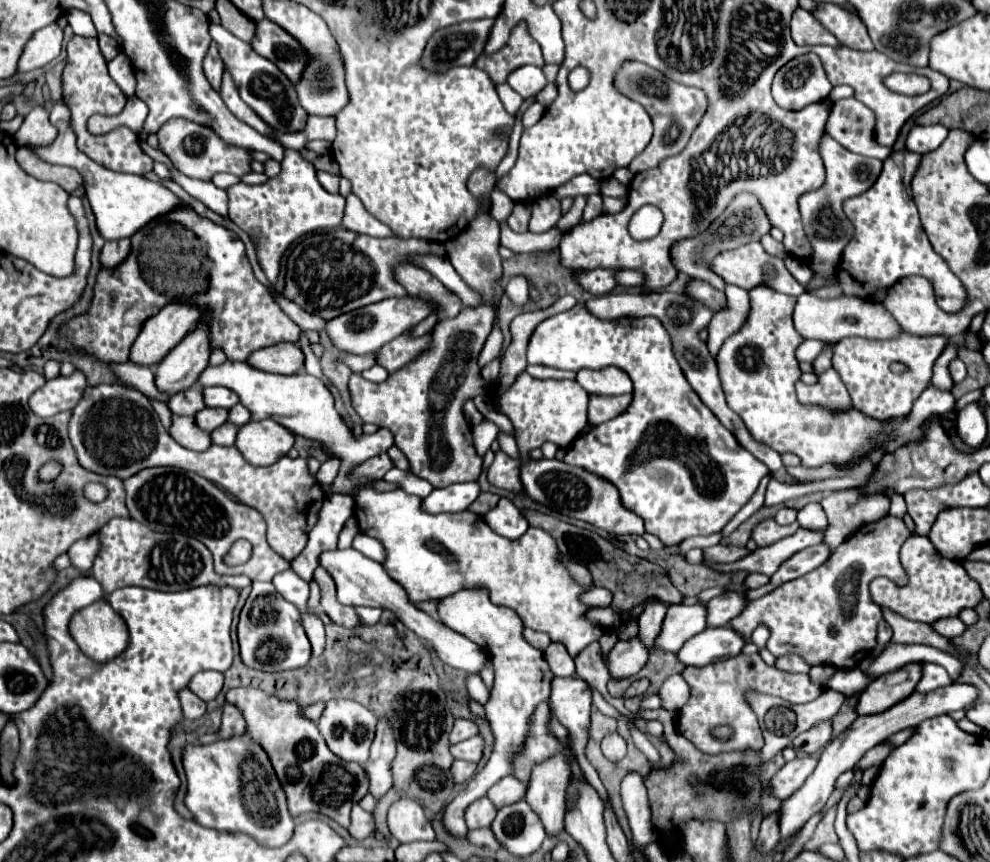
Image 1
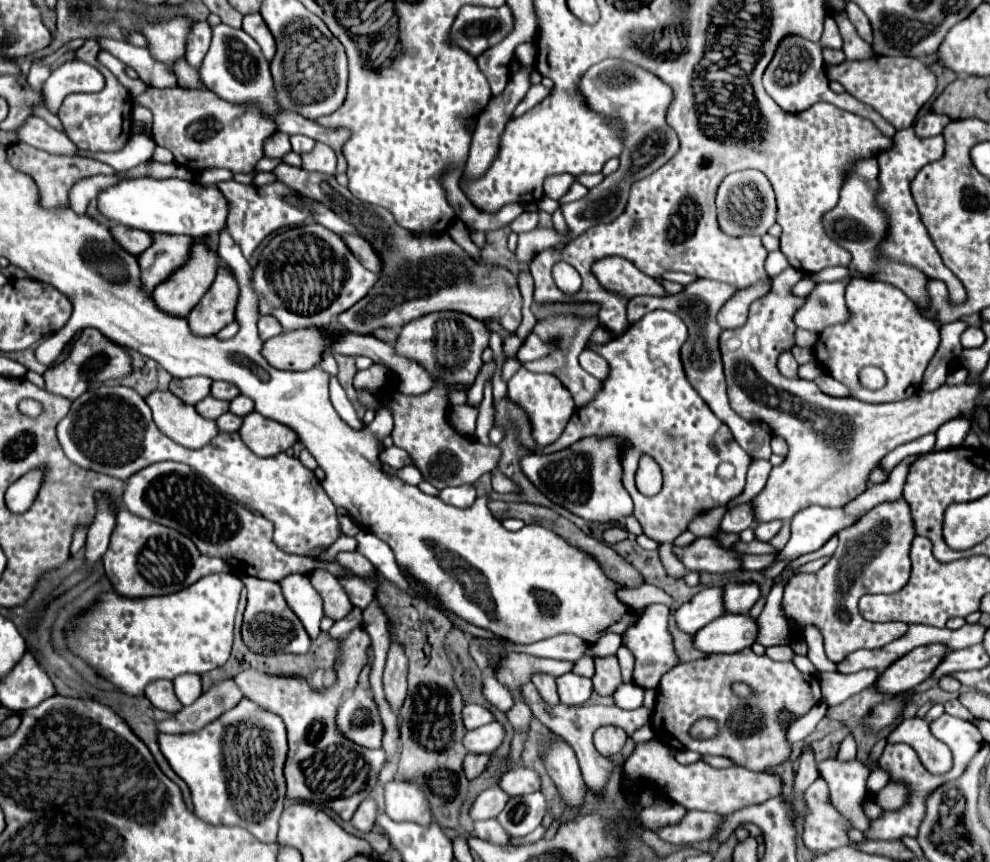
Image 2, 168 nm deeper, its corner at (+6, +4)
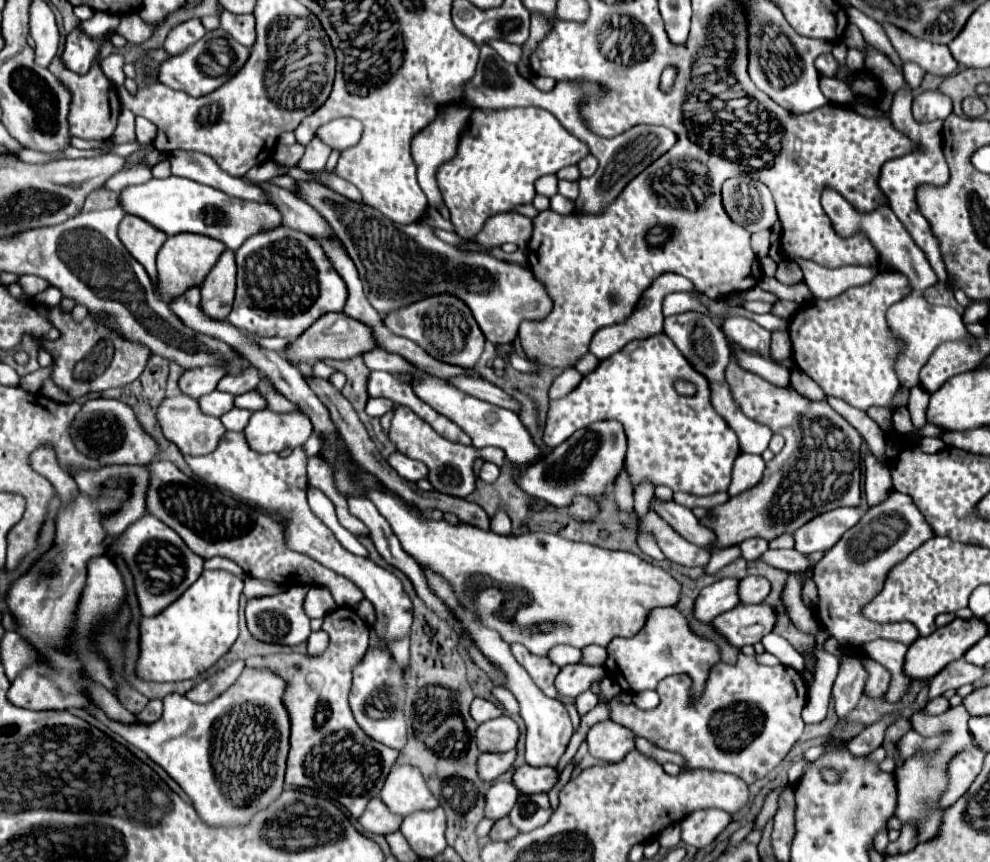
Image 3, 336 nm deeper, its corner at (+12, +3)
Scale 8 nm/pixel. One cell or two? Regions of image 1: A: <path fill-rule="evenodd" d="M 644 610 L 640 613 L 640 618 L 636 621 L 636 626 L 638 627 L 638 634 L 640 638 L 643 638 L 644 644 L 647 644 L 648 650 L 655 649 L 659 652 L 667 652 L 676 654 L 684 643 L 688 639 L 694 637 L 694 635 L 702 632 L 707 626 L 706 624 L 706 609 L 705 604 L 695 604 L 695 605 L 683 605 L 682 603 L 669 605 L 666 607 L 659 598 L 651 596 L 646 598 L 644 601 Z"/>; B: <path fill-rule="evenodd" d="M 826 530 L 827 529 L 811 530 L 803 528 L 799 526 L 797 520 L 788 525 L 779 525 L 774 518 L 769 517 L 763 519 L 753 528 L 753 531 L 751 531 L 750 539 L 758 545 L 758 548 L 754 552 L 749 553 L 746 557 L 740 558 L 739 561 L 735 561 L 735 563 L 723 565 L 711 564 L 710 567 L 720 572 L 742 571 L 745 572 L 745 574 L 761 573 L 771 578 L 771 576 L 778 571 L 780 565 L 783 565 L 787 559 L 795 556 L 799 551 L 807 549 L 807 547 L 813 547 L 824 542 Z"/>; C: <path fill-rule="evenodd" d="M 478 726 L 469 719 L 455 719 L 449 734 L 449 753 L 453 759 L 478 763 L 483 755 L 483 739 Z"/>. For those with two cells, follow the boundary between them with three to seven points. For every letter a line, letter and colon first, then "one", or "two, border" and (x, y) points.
A: two, border (667, 607), (660, 630), (653, 638), (653, 647)
B: two, border (799, 526), (791, 534), (758, 548)
C: two, border (478, 735), (470, 736), (451, 746)

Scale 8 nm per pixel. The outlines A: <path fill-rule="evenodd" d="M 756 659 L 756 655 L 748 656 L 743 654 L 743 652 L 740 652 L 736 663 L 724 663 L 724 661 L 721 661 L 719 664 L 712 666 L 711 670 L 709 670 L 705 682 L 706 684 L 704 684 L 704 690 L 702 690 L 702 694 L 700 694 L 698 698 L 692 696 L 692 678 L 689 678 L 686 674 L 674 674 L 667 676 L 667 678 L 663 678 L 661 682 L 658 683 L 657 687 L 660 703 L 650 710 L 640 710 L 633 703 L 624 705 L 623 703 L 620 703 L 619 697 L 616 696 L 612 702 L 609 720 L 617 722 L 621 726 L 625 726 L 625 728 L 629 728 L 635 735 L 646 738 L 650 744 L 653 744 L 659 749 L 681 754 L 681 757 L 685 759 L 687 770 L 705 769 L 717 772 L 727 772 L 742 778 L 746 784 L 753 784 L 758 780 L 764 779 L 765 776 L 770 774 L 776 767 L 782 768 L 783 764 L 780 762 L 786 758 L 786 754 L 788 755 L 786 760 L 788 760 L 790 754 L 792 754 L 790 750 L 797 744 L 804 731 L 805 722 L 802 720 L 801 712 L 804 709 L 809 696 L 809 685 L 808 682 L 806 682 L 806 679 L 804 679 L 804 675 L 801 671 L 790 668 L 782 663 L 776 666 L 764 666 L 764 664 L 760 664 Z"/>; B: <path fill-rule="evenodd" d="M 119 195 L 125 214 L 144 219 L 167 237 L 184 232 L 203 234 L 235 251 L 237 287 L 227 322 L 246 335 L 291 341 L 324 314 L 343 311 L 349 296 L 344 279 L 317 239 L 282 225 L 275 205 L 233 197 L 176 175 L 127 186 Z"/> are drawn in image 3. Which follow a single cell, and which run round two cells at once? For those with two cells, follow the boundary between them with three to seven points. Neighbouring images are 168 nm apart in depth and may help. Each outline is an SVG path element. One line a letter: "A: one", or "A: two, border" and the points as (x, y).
A: one
B: two, border (281, 225), (253, 234), (234, 250)

